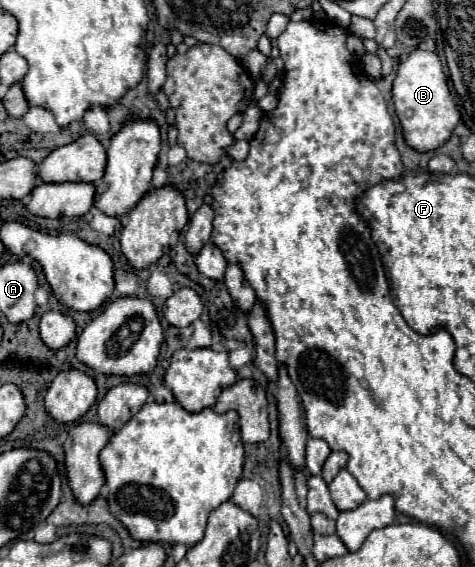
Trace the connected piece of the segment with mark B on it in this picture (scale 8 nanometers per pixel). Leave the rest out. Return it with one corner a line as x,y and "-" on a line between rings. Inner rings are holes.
417,48
399,64
397,78
393,82
393,104
403,128
405,142
419,152
431,152
443,146
449,140
453,128
459,124
459,112
449,92
447,76
435,52

